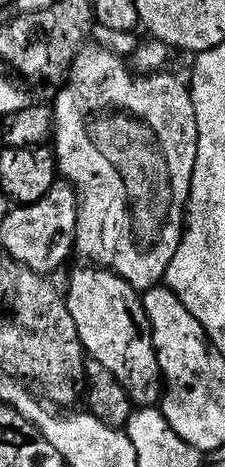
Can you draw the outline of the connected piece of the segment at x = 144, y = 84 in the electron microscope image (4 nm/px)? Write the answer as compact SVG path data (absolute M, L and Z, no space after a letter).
M86 45L81 53L77 55L73 65L69 68L67 81L60 87L62 90L57 94L57 103L52 103L51 106L53 111L52 141L55 143L57 168L60 177L77 192L79 224L77 225L76 253L89 258L85 260L96 264L98 267L113 271L123 280L130 282L137 291L146 292L145 290L151 289L152 286L158 285L160 287L164 283L167 268L171 264L171 260L175 260L175 252L179 252L181 237L185 235L189 193L193 183L193 173L197 163L197 145L199 144L195 104L193 103L190 87L186 83L184 86L179 79L172 78L169 72L158 72L156 74L134 73L130 63L122 55L114 54L112 49L106 48L104 45L102 45L103 47L93 45Z

